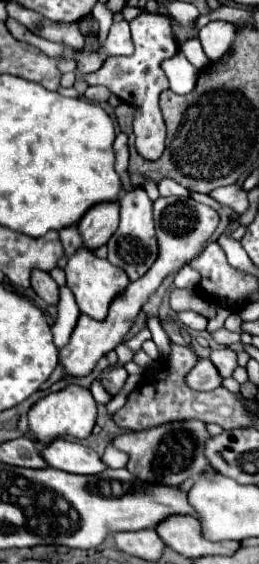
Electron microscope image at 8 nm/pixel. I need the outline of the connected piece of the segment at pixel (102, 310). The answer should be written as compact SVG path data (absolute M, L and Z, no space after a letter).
M81 247L73 257L69 257L69 261L65 265L65 275L67 275L67 285L73 291L81 313L85 313L97 321L107 317L109 305L113 303L115 297L119 297L119 293L125 291L125 287L129 283L129 277L121 267L111 265L107 259L95 257L95 253L91 253L85 247Z

